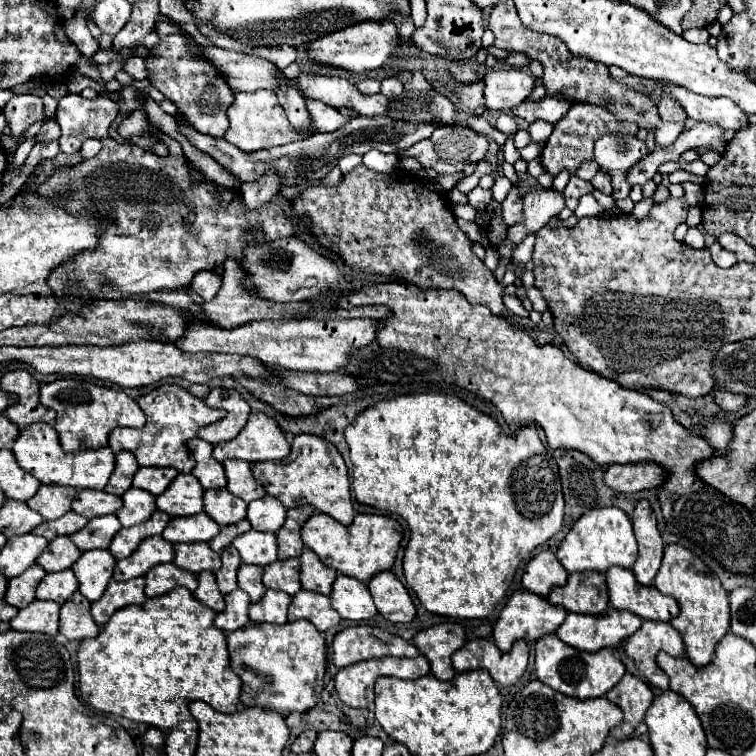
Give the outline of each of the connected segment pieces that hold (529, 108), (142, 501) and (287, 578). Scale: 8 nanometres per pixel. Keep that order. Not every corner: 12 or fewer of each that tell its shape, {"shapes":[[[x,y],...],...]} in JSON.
{"shapes":[[[564,97],[520,103],[514,113],[528,123],[558,123],[570,109]],[[130,487],[116,513],[122,527],[134,527],[156,511],[156,497]],[[296,557],[264,567],[268,589],[294,595],[302,587]]]}

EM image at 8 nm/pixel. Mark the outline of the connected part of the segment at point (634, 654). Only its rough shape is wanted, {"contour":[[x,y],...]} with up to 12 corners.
{"contour":[[644,621],[624,641],[628,671],[654,693],[668,689],[660,651],[684,657],[670,623]]}

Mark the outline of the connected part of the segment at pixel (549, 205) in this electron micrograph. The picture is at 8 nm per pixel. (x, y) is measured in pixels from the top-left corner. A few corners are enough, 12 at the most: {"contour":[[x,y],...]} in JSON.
{"contour":[[554,189],[526,193],[524,219],[508,229],[518,245],[562,211]]}

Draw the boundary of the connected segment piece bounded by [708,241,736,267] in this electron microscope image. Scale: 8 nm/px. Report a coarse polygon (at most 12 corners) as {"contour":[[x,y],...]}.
{"contour":[[718,241],[708,247],[714,263],[732,267],[734,255],[722,249]]}

